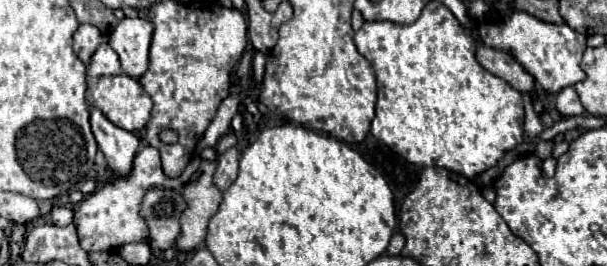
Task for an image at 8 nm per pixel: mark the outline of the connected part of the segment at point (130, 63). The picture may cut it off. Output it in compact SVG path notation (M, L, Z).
M125 17L109 35L109 45L119 55L121 69L125 75L139 79L147 71L151 33L153 23L149 19Z

